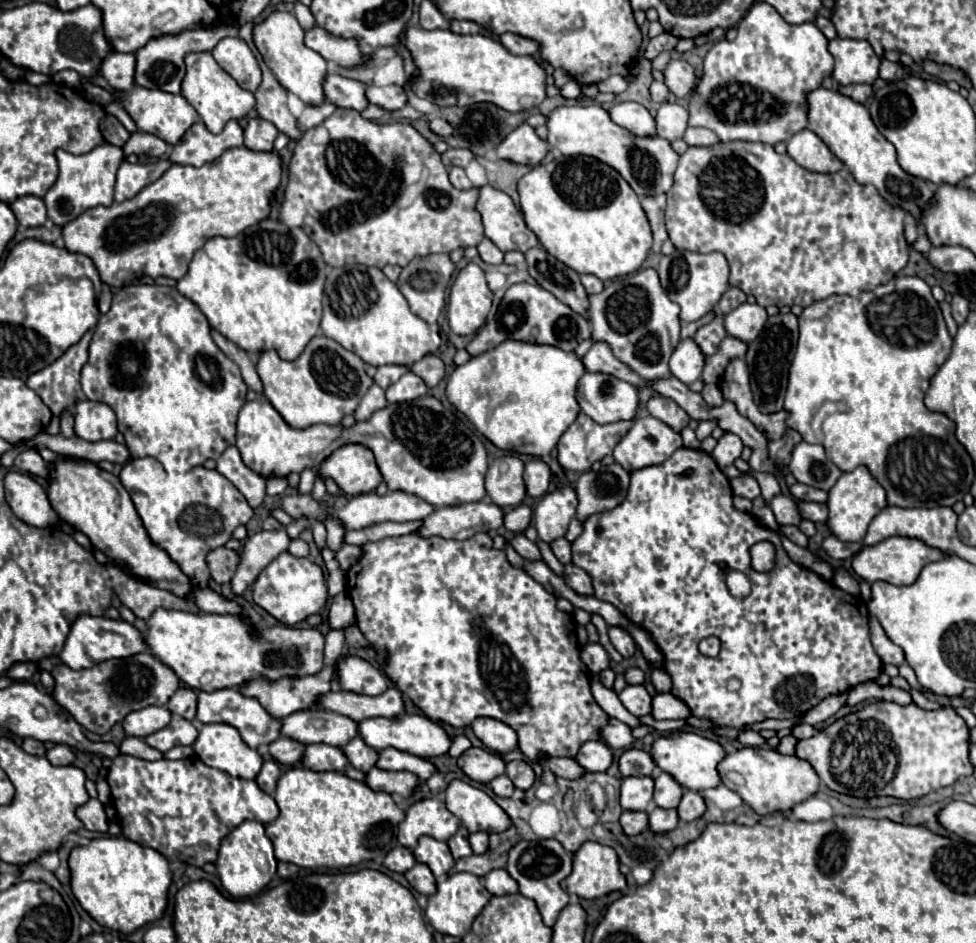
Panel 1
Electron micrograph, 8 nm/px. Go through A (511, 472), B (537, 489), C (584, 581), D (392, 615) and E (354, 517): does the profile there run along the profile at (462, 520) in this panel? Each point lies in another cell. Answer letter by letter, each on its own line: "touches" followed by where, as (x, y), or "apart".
A: touches (494, 503)
B: apart
C: apart
D: touches (449, 538)
E: touches (429, 514)

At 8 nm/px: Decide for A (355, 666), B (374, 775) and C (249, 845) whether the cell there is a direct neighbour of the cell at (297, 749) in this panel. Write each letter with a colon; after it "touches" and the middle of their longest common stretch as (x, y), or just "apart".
A: apart
B: apart
C: apart

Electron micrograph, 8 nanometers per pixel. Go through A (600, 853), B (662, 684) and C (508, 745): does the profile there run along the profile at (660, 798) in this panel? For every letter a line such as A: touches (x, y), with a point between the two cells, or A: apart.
A: apart
B: apart
C: apart

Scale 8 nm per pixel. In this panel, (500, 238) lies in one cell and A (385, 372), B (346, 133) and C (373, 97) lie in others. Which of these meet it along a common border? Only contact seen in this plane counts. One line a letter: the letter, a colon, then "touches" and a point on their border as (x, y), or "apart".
A: apart
B: touches (479, 213)
C: apart

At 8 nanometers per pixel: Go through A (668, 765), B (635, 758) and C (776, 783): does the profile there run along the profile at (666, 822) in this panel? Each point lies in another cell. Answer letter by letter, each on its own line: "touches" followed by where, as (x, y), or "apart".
A: apart
B: apart
C: apart

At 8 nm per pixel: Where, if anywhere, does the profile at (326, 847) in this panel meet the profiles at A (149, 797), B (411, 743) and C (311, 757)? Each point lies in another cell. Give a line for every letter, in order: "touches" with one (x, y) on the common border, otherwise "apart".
A: touches (278, 810)
B: apart
C: touches (320, 771)

